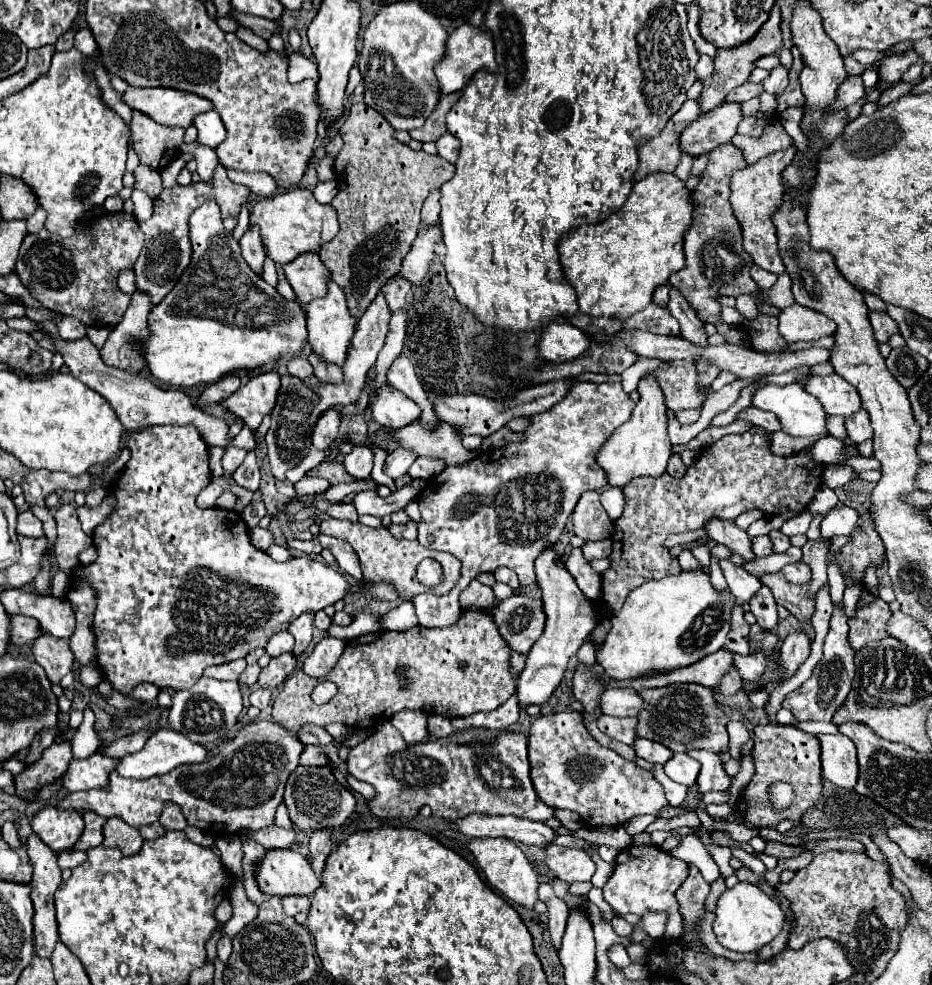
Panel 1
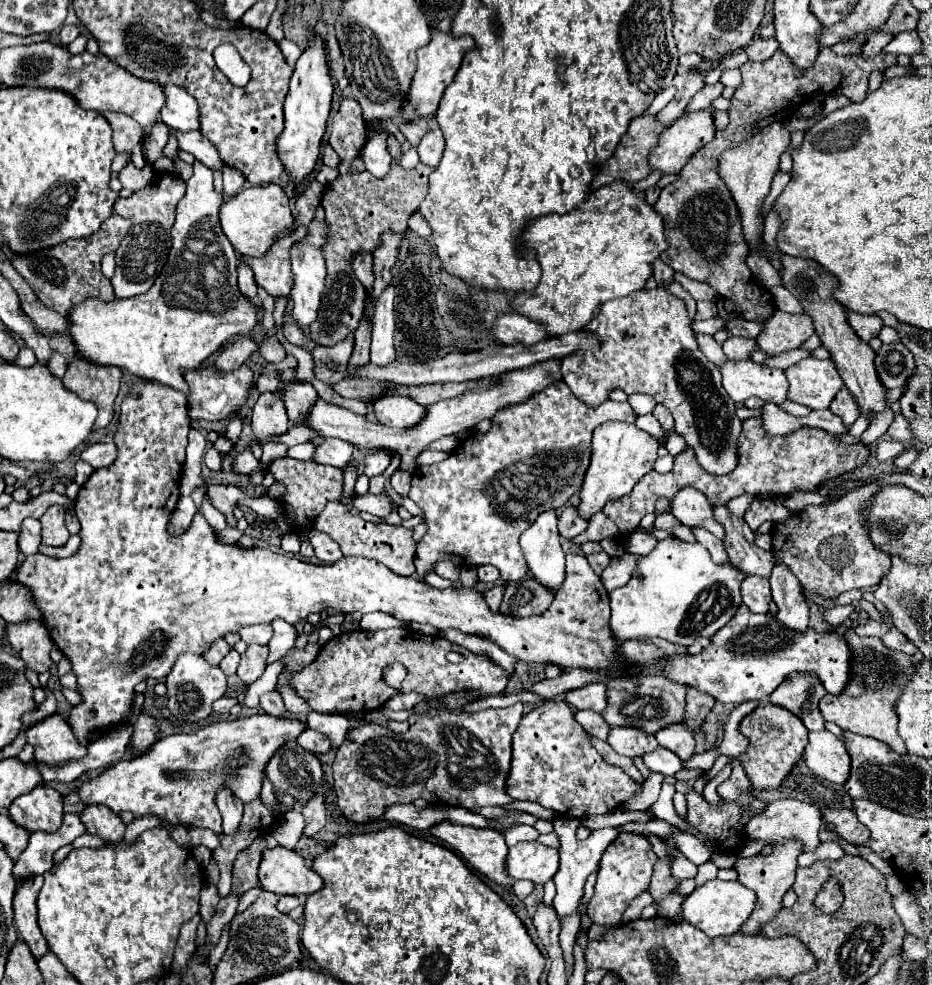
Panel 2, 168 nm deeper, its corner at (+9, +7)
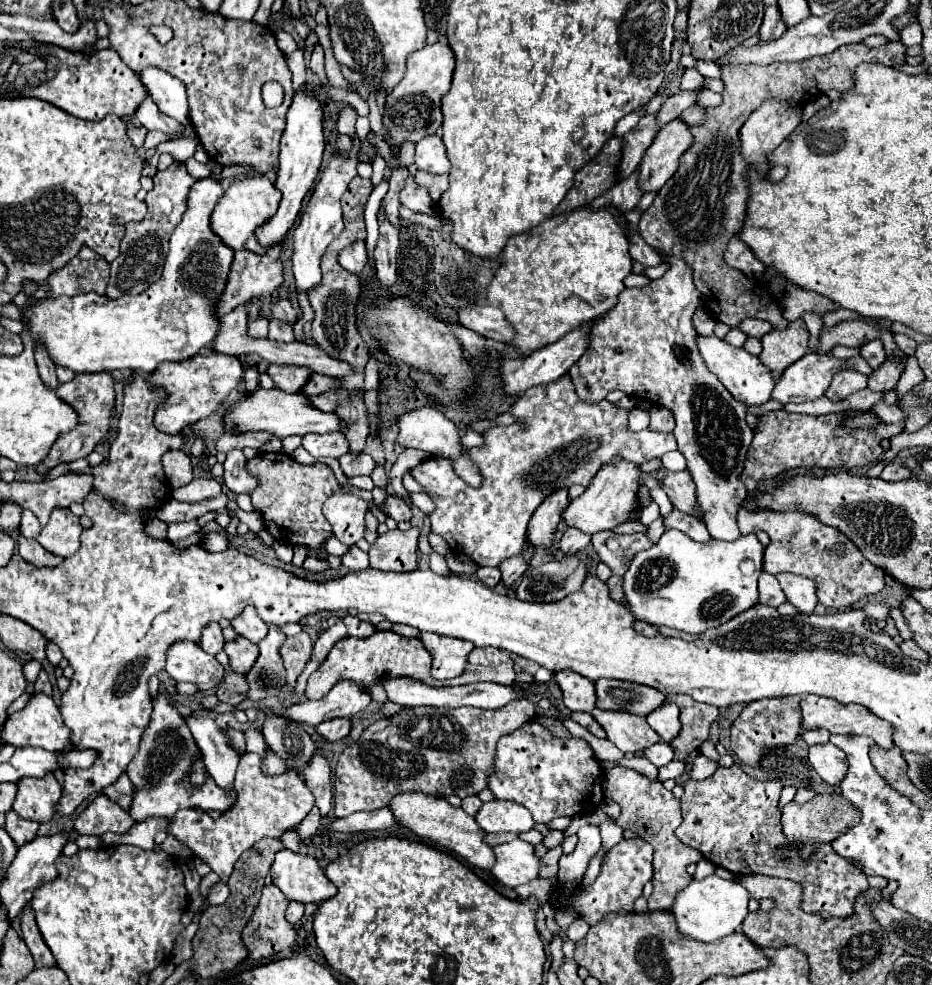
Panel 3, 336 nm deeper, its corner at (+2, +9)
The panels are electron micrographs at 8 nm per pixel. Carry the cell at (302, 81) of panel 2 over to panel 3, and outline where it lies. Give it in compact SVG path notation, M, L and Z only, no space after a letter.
M302 88L296 92L292 106L288 108L286 114L286 128L280 140L280 160L278 160L278 178L276 178L276 188L282 192L280 208L276 212L276 218L272 222L264 224L260 230L256 230L256 236L260 244L270 246L270 244L280 244L284 242L286 232L292 228L296 222L296 216L300 212L304 196L310 192L314 186L314 180L318 178L320 166L322 166L322 154L324 154L324 110L322 102L310 88Z

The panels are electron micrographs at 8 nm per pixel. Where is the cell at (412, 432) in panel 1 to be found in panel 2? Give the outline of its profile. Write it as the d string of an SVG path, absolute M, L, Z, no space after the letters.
M545 360L545 362L533 364L531 368L525 368L525 370L505 372L503 376L495 378L495 384L491 388L467 390L461 396L431 404L427 408L427 414L421 420L421 424L417 424L415 428L407 428L407 430L397 430L397 428L389 428L389 426L383 426L383 424L375 424L367 416L361 416L361 414L355 414L347 408L329 404L323 398L319 398L317 404L313 404L313 408L309 410L309 418L305 418L303 424L307 428L315 430L321 438L327 438L327 436L339 438L339 440L345 440L349 444L355 444L357 448L365 448L365 450L389 448L393 452L399 452L401 454L401 470L413 474L415 466L417 466L415 458L431 442L435 442L443 436L457 434L461 430L472 429L480 421L495 416L497 410L513 406L513 404L521 404L523 400L529 400L529 396L535 396L537 392L545 390L549 384L557 382L559 378L561 378L561 360Z

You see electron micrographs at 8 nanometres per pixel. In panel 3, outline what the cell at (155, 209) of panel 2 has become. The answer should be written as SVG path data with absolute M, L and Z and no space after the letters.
M174 162L170 168L156 172L154 188L146 194L148 212L146 212L144 220L126 224L126 234L120 244L120 256L112 262L110 282L106 288L108 298L140 294L162 276L164 258L168 254L168 238L172 236L172 230L178 226L178 222L186 210L186 196L194 182L196 180L186 172L186 166L182 162Z

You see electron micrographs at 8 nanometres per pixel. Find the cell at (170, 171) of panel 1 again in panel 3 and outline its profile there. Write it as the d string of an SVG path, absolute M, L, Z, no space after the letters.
M148 68L148 70L140 72L140 80L148 88L156 106L166 116L170 116L182 124L190 124L186 86L178 78L172 78L170 74L166 74L158 68Z

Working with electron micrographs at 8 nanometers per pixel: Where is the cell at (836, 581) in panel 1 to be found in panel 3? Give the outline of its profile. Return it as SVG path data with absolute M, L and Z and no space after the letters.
M866 602L866 606L862 606L862 610L864 610L866 616L876 618L876 620L884 620L888 616L888 610L882 604L870 604L870 602Z

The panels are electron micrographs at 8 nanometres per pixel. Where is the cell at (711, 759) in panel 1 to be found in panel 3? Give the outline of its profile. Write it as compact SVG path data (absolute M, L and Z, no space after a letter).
M672 700L666 702L664 706L660 706L660 710L654 710L652 714L648 714L646 722L652 726L654 732L658 732L658 736L664 742L672 742L682 730L680 710L676 708L676 704Z

